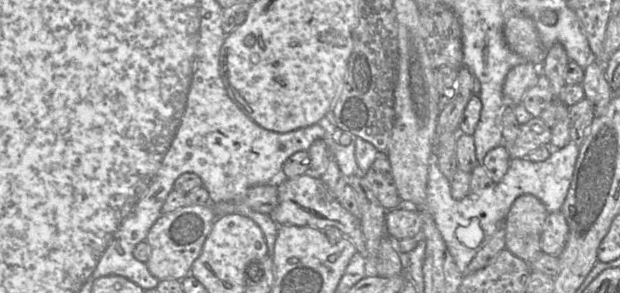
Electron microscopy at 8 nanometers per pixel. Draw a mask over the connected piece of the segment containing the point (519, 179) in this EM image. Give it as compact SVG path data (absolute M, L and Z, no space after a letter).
M569 142L560 149L553 149L549 158L533 162L527 157L513 158L499 183L491 189L471 191L465 198L456 200L451 195L451 182L443 175L436 160L429 166L426 208L433 216L447 248L462 274L476 254L488 243L498 227L504 223L517 197L531 194L545 205L549 213L561 209L574 173L580 146Z

